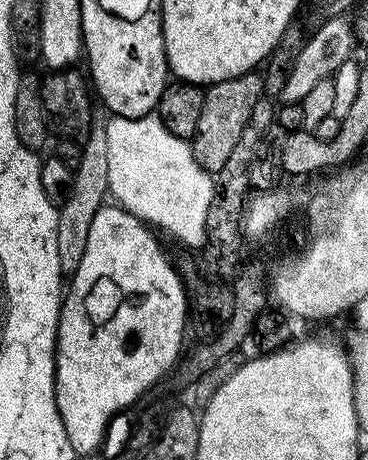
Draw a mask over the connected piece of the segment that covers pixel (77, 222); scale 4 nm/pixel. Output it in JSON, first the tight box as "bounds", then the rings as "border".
{"bounds":[58,120,110,276],"border":[[[100,120],[93,121],[82,142],[81,158],[74,166],[72,191],[59,203],[58,209],[58,264],[61,275],[71,276],[78,272],[78,264],[82,264],[82,256],[86,252],[86,240],[90,237],[90,224],[94,224],[94,216],[105,205],[108,193],[108,173],[110,160],[106,156],[106,125]]]}

